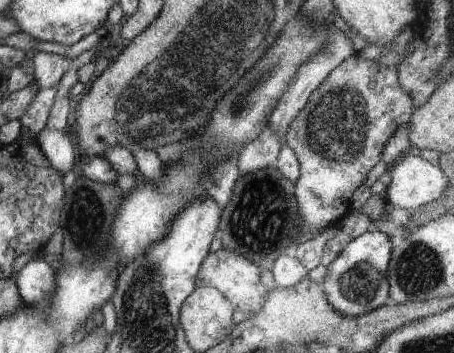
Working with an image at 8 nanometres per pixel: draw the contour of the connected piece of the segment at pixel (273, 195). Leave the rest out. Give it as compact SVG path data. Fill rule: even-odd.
M272 165L237 177L230 201L221 209L217 233L223 250L248 259L262 270L270 270L274 260L287 253L291 244L299 241L298 223L300 217L294 199L294 182L286 179ZM288 237L292 239L288 241ZM284 245L288 247L288 251L280 251L280 247Z

